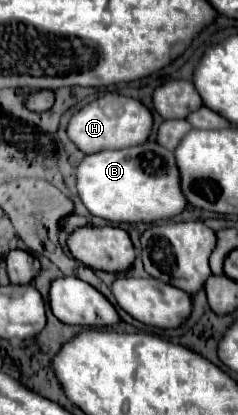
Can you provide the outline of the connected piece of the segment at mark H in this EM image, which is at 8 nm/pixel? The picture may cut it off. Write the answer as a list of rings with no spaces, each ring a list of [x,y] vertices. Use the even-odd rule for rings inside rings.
[[[108,94],[84,106],[70,120],[68,136],[84,154],[94,154],[100,150],[122,150],[136,144],[144,144],[150,138],[152,124],[154,124],[154,116],[142,102],[120,94]]]

